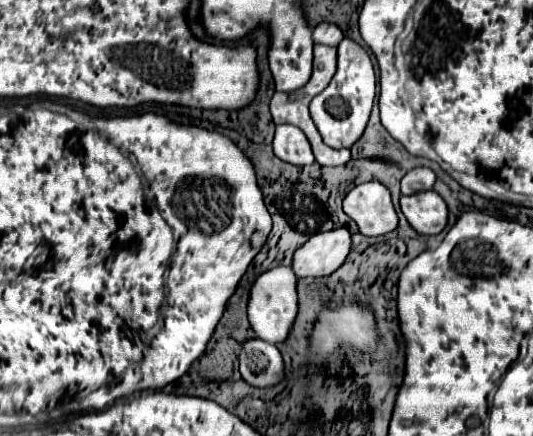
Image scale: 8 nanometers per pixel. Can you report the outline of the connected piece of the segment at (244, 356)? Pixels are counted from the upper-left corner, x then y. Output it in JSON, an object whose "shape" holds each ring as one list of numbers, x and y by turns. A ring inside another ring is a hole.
{"shape":[[248,339,238,355,242,377,254,387,276,385,284,375,282,355,276,345,262,339]]}

